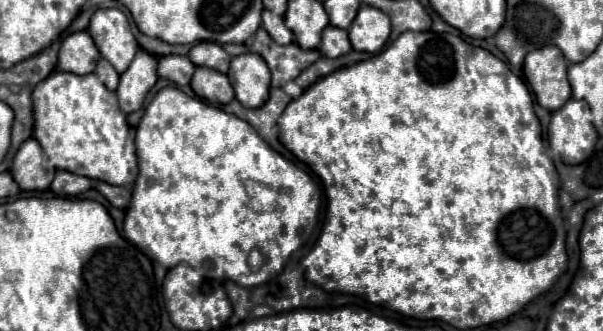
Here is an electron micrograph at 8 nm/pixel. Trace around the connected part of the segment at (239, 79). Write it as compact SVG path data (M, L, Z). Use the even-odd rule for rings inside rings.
M258 54L234 56L228 78L236 92L236 100L244 104L244 108L258 108L268 98L270 72Z

